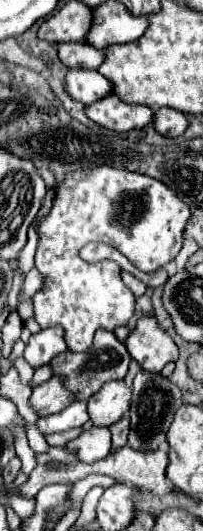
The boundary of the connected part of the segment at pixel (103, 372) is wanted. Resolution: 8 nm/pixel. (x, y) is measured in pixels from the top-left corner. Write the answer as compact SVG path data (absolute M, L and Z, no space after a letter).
M99 329L95 333L95 341L91 349L87 349L85 353L65 351L51 361L51 367L55 375L61 375L65 379L65 385L75 393L75 397L91 397L95 391L101 389L103 383L111 379L123 379L129 369L129 361L131 357L129 357L127 347L111 331Z

